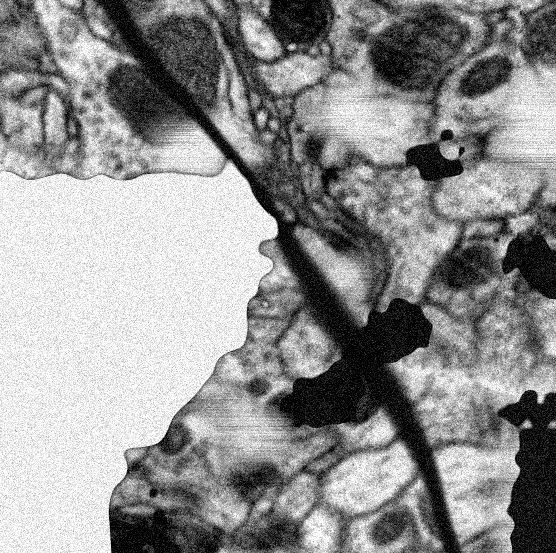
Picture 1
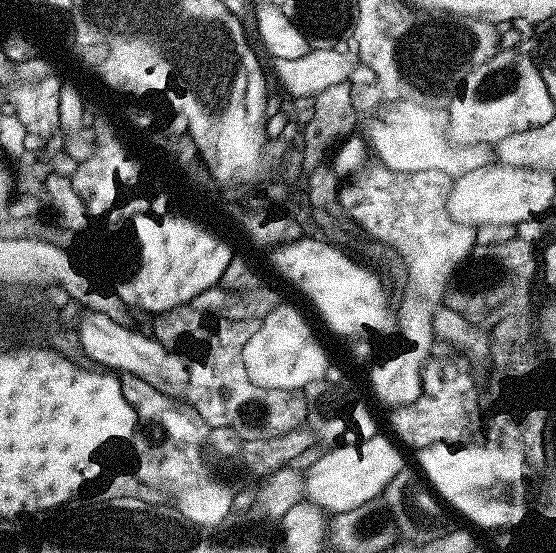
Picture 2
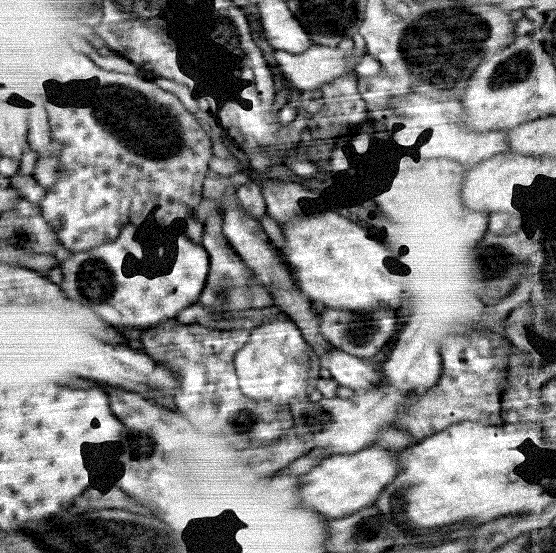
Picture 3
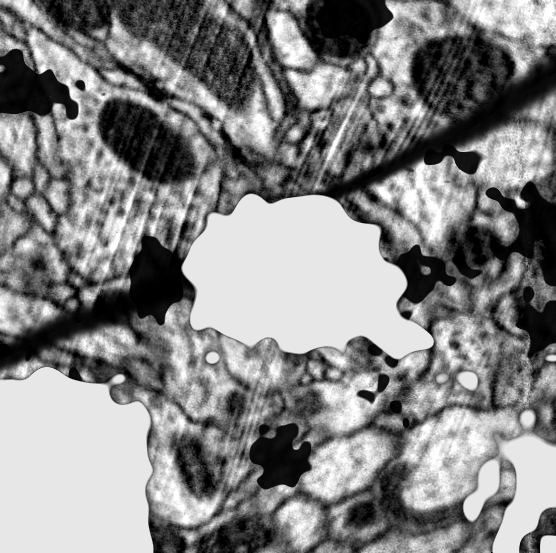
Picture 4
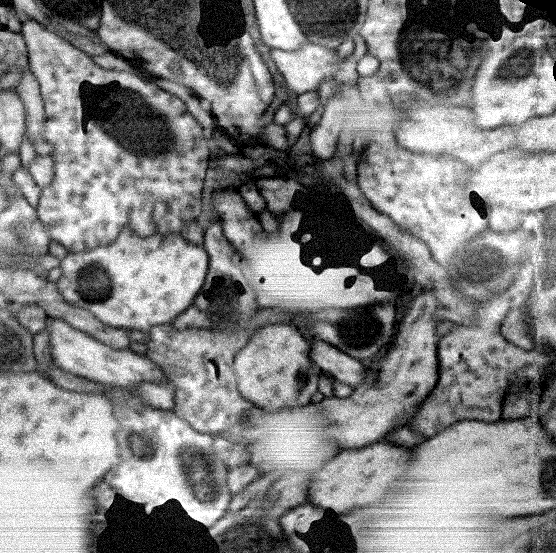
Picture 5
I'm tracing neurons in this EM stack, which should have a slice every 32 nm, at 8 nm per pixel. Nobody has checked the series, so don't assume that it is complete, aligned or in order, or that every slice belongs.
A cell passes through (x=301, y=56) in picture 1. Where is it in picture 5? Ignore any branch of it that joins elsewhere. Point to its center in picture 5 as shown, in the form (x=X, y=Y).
(x=304, y=69)

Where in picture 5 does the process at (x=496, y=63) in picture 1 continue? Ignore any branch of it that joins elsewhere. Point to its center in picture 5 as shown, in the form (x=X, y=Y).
(x=519, y=82)

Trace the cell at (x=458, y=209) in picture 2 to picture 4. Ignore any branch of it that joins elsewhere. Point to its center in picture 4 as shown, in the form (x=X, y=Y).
(x=512, y=157)

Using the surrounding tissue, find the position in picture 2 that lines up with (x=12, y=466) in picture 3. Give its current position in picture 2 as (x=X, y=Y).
(x=23, y=456)

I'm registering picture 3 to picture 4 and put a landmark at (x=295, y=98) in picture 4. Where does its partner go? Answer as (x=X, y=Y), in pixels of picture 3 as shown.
(x=284, y=79)

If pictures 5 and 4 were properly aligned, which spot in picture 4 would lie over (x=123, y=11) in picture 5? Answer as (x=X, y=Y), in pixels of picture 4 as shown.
(x=131, y=24)

